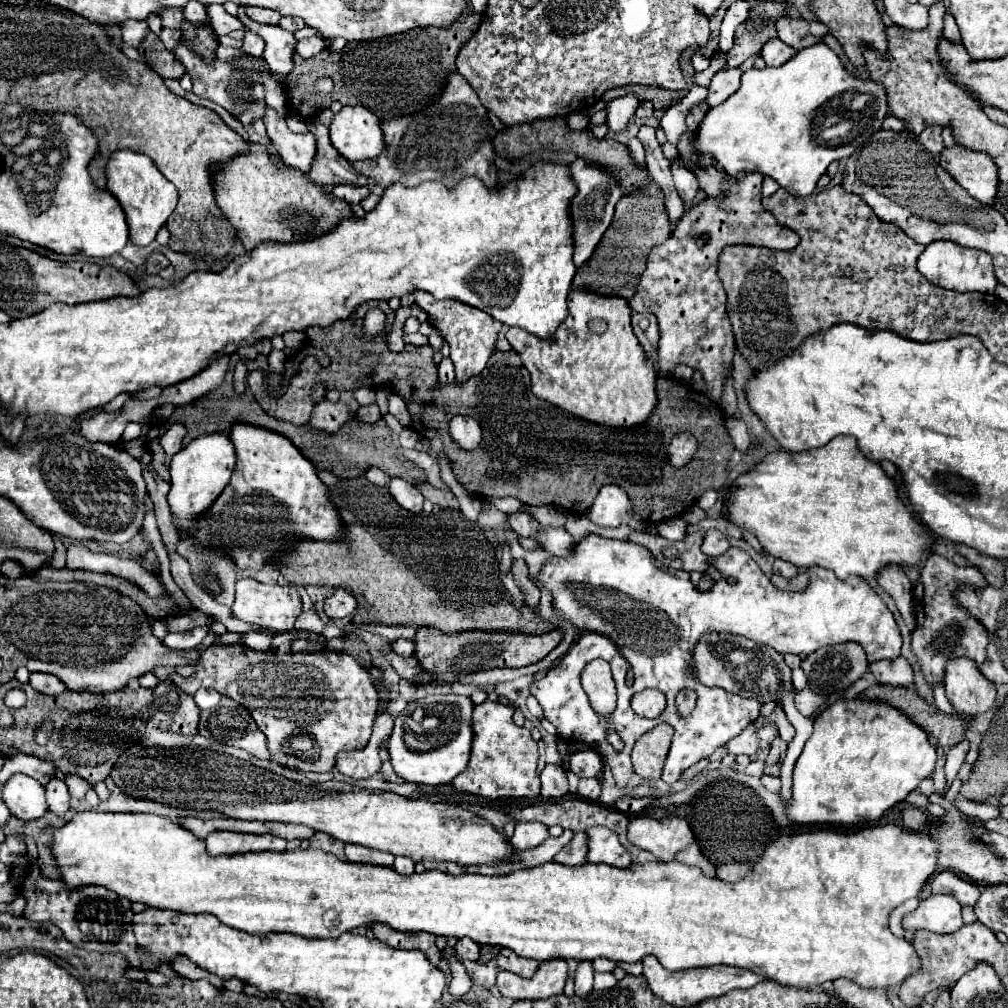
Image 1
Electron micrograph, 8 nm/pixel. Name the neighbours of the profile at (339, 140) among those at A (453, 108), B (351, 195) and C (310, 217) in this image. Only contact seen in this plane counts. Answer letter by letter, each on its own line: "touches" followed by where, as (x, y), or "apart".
A: touches (382, 152)
B: apart
C: apart

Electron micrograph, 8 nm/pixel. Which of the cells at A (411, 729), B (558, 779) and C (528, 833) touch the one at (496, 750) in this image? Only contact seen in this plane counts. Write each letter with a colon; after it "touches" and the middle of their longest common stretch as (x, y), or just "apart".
A: touches (471, 746)
B: touches (540, 784)
C: apart

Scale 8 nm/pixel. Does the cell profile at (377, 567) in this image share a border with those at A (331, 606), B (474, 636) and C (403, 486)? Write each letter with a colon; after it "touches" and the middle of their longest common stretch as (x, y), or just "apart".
A: touches (350, 595)
B: touches (483, 630)
C: touches (398, 503)

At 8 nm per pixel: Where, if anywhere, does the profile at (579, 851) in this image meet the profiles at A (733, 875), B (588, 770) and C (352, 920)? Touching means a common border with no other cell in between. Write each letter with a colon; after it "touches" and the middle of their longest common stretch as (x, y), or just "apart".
A: apart
B: apart
C: touches (569, 865)

